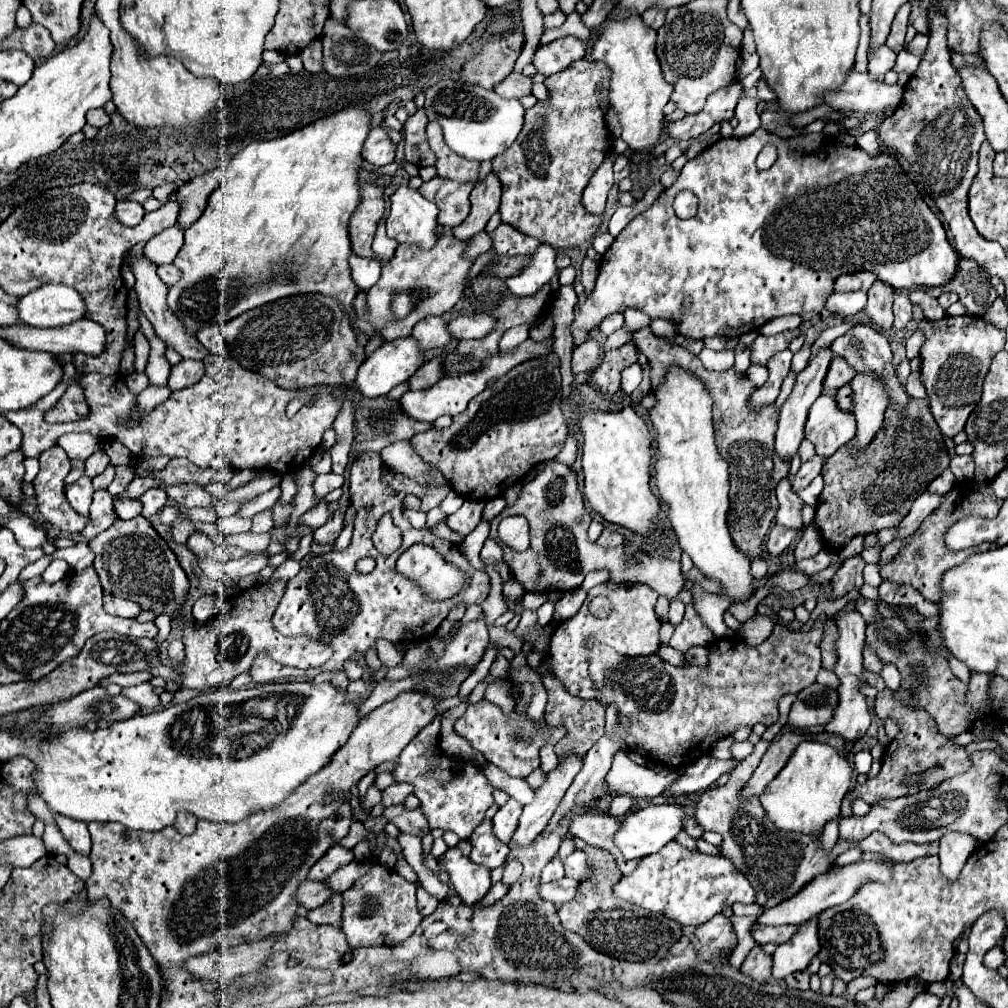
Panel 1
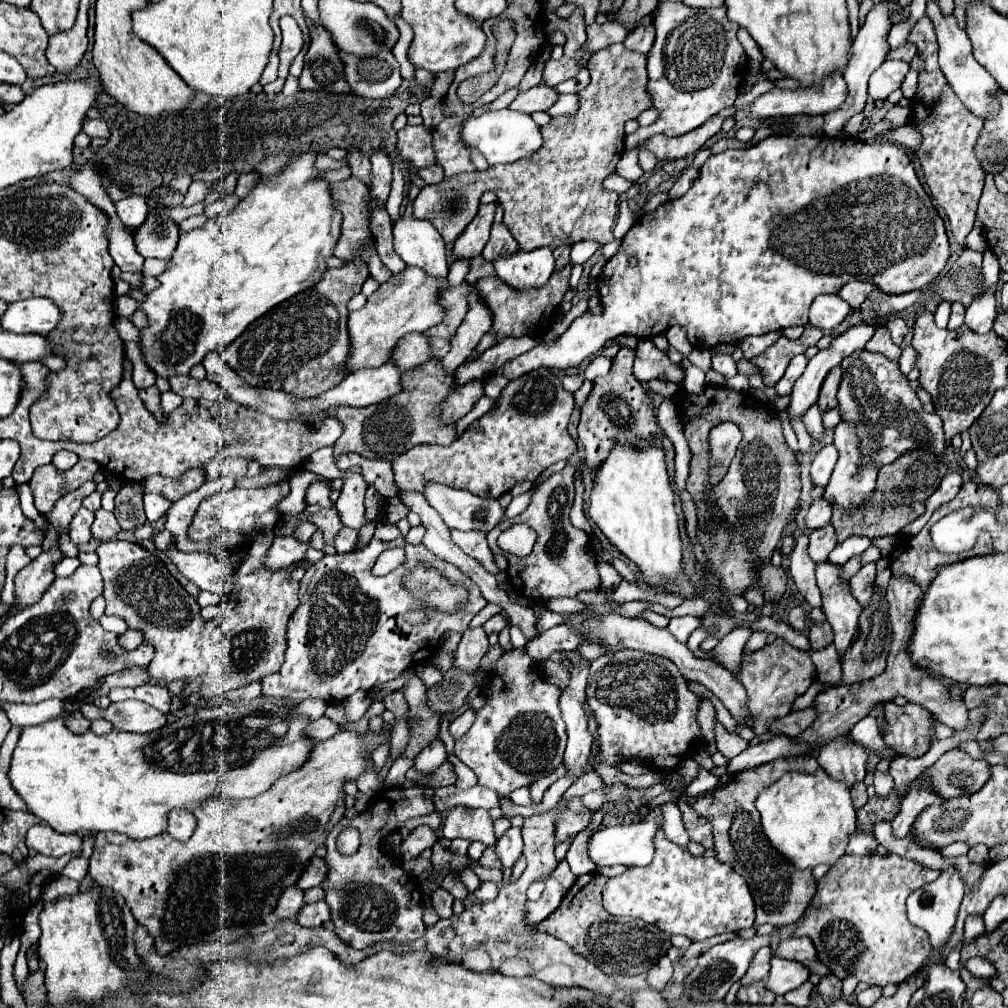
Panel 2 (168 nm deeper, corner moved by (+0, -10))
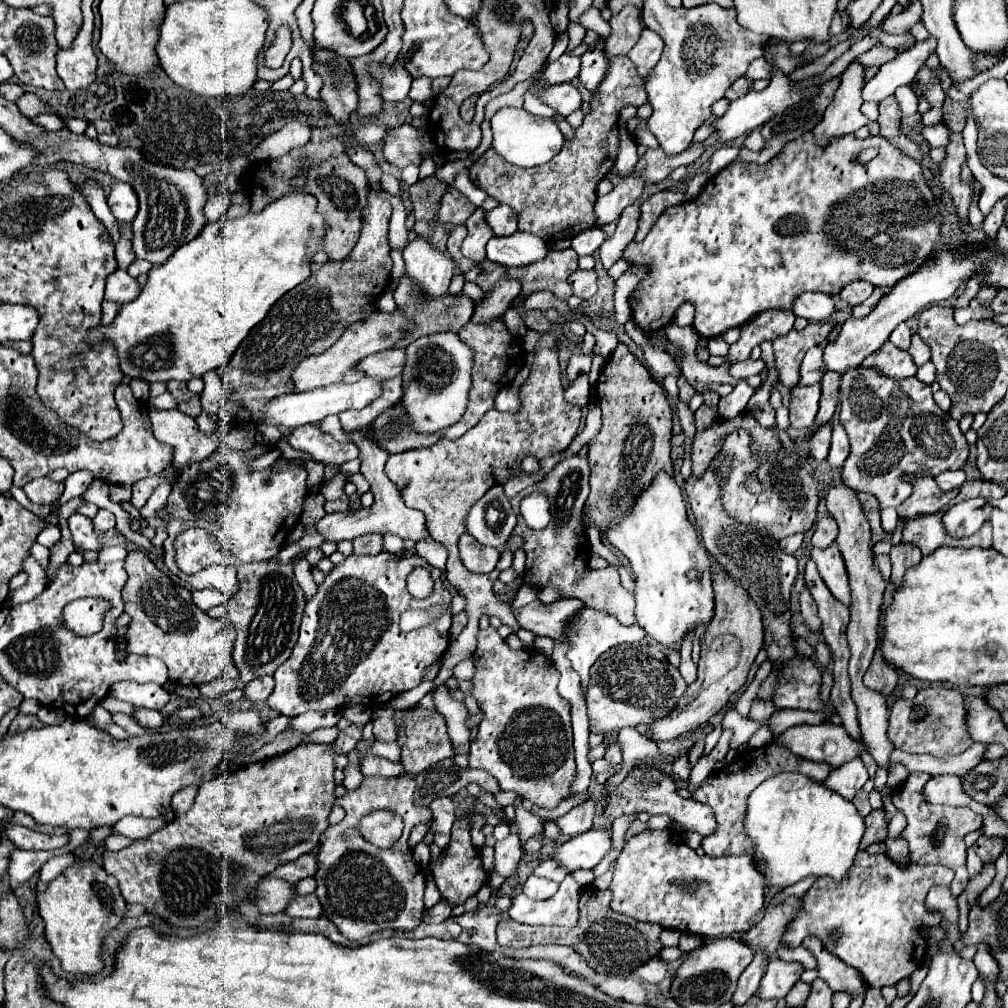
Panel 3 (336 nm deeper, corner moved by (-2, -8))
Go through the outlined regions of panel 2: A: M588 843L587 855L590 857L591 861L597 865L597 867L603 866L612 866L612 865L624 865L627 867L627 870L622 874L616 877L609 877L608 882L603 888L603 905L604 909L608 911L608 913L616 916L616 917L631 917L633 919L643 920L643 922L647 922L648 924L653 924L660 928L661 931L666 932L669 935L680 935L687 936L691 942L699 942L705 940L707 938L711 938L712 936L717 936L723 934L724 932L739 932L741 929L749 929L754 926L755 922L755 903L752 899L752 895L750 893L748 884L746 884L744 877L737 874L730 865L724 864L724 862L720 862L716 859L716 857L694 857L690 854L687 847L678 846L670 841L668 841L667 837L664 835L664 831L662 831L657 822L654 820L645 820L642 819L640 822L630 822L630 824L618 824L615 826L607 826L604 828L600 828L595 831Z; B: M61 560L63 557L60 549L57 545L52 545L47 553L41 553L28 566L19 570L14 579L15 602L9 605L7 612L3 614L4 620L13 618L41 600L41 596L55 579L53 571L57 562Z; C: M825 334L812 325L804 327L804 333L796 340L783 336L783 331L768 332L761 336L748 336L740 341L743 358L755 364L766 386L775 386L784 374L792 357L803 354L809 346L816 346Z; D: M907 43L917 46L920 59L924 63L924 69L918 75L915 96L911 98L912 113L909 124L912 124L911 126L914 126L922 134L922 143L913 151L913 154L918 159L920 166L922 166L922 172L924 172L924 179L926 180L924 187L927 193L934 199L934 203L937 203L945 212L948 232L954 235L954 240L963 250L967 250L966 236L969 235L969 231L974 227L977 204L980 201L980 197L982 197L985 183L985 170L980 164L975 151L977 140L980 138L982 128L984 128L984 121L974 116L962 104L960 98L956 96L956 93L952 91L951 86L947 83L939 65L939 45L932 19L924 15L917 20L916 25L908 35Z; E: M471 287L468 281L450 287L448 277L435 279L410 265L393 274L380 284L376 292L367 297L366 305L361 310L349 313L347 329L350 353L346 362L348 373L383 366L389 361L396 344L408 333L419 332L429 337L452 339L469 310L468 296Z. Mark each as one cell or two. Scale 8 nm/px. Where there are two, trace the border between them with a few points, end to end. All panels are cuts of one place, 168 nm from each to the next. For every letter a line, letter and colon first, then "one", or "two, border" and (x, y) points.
A: two, border (659, 829), (654, 837), (654, 853), (651, 860), (645, 866), (632, 865), (627, 867)
B: one
C: two, border (782, 336), (762, 352), (749, 359)
D: one
E: two, border (451, 287), (448, 287), (440, 297), (440, 305), (444, 309), (443, 317), (423, 333)

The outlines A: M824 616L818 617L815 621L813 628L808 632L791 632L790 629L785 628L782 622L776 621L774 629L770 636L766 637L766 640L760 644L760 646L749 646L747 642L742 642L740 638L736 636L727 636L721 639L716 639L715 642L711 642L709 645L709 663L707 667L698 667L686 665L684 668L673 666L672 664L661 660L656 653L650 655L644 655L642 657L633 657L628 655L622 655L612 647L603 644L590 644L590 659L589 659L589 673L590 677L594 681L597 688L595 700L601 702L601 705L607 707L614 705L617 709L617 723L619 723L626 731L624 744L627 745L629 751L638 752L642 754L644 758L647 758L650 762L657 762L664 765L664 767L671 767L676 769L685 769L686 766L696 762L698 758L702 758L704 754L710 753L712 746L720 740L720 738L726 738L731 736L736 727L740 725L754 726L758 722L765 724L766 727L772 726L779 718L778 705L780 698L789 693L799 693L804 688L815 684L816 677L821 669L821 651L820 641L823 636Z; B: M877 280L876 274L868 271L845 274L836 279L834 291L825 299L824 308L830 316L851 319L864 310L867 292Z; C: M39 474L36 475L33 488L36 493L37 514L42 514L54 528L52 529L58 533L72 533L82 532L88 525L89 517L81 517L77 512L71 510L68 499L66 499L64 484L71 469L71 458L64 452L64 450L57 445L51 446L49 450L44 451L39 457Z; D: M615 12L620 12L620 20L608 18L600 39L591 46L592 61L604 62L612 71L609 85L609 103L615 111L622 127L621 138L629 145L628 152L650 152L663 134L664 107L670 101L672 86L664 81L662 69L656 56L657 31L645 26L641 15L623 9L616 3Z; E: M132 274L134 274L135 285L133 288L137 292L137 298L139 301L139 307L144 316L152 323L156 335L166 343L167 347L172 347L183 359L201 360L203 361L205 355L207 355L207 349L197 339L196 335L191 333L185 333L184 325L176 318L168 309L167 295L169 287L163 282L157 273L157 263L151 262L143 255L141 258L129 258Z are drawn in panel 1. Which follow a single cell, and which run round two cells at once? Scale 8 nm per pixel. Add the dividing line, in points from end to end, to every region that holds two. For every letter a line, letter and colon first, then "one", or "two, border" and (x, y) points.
A: one
B: two, border (833, 291), (863, 290), (866, 292)
C: one
D: one
E: one

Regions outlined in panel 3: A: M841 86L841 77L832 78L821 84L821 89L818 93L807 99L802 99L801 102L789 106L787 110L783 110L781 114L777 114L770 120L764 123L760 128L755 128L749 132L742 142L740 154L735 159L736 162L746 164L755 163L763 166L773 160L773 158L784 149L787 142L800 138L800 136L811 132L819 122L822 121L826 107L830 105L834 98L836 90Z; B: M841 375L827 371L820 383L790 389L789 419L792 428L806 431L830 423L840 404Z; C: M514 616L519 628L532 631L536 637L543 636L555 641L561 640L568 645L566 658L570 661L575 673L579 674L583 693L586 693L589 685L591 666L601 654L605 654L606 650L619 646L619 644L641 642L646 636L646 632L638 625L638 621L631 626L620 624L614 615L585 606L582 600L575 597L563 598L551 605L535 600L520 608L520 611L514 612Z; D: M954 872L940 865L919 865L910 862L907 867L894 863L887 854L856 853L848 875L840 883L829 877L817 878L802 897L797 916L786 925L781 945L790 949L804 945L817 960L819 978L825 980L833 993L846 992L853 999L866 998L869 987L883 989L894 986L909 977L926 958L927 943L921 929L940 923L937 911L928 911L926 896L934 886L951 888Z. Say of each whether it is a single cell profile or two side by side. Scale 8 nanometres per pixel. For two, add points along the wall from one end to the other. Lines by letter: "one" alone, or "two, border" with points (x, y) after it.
A: two, border (760, 128), (760, 133), (765, 140), (765, 146), (759, 151), (752, 151), (742, 147)
B: two, border (820, 383), (820, 397), (813, 422), (814, 427)
C: two, border (584, 604), (566, 622), (565, 633), (561, 639)
D: two, border (803, 944), (809, 935), (814, 936), (829, 952), (853, 967), (869, 986)

